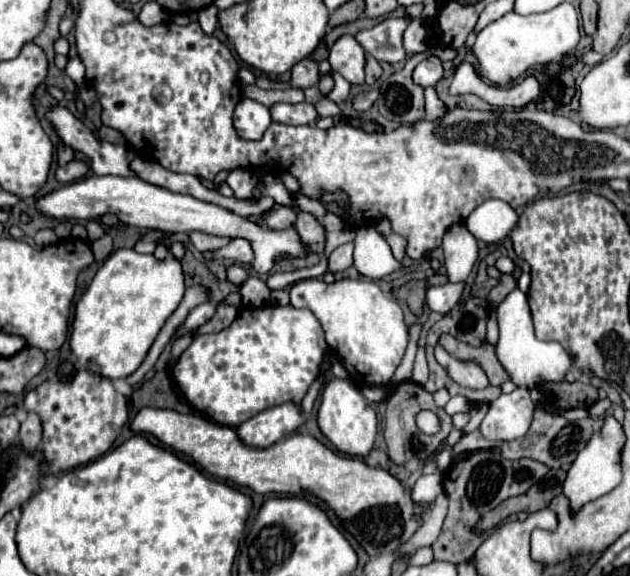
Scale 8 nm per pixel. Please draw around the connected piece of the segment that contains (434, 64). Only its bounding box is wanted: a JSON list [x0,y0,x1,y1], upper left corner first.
[413,58,443,88]

